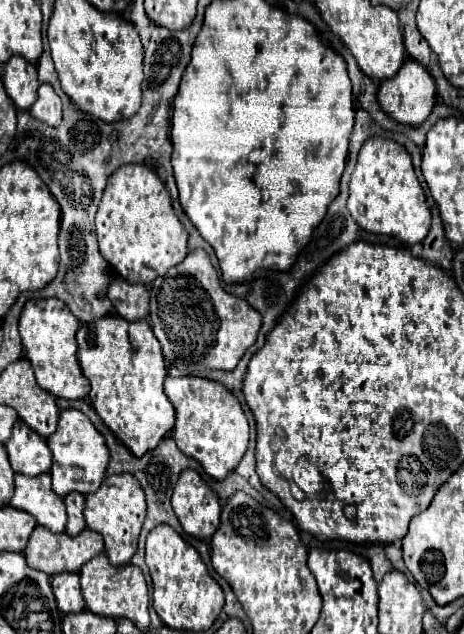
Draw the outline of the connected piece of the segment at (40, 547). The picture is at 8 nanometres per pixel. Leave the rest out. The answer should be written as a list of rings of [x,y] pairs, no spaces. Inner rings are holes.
[[[36,526],[30,540],[28,540],[24,556],[26,556],[26,562],[28,562],[30,568],[46,572],[48,576],[54,576],[54,574],[60,574],[60,572],[80,572],[82,564],[86,564],[90,558],[98,556],[102,550],[104,550],[104,540],[94,530],[86,528],[78,536],[72,538],[66,532],[54,534],[44,526]]]

